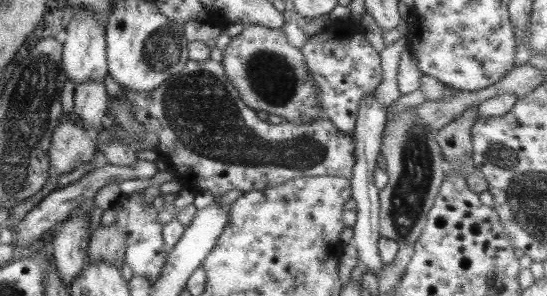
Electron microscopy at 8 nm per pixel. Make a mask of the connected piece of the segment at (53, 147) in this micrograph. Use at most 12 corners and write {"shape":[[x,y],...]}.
{"shape":[[62,113],[48,146],[50,173],[90,161],[93,135]]}

